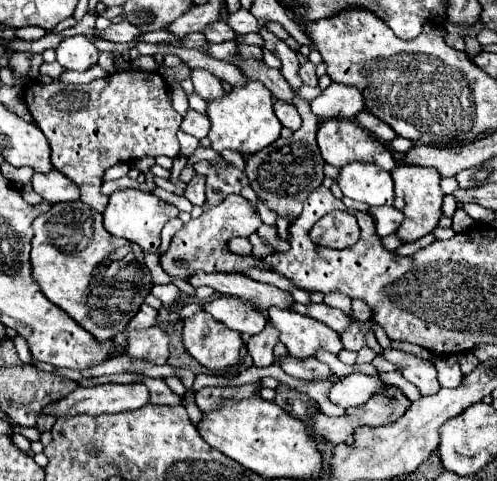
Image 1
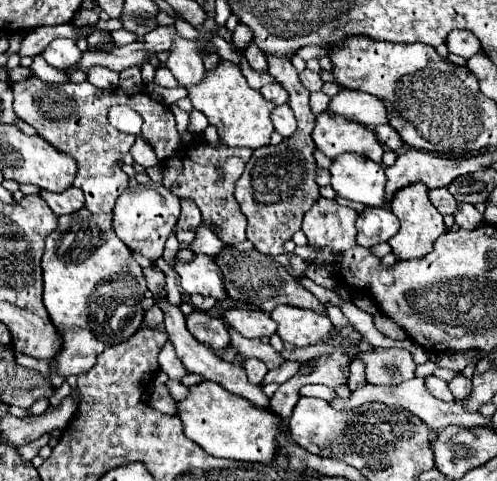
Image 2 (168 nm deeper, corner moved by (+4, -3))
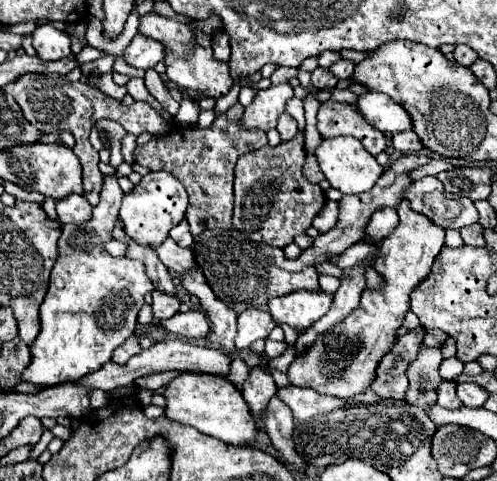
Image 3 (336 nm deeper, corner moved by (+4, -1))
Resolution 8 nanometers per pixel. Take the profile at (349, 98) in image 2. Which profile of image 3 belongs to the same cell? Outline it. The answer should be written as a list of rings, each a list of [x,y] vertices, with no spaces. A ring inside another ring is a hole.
[[[369,91],[361,95],[355,105],[361,111],[361,115],[381,133],[399,133],[413,129],[413,121],[409,119],[409,113],[389,95]]]

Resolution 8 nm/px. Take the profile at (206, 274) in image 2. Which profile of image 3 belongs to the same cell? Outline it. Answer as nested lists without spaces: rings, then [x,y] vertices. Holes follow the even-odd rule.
[[[167,237],[163,243],[159,243],[159,245],[153,247],[153,249],[157,251],[157,255],[159,255],[159,259],[163,261],[163,265],[165,265],[169,271],[177,273],[177,275],[189,271],[191,267],[197,267],[195,257],[193,257],[193,251],[179,247],[177,243],[173,243],[171,237]]]

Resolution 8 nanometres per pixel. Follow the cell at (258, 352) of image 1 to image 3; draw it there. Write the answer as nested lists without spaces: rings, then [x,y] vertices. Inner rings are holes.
[[[253,367],[251,375],[241,387],[241,393],[251,409],[251,415],[255,419],[261,419],[261,415],[265,415],[265,403],[269,403],[269,399],[277,393],[277,387],[267,371]]]

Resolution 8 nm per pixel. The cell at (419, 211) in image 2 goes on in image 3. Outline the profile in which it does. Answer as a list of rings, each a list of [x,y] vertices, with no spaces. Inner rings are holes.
[[[401,201],[397,213],[399,225],[381,241],[381,255],[377,255],[377,263],[373,263],[373,269],[383,277],[383,285],[379,289],[365,289],[359,307],[337,327],[319,335],[317,343],[305,351],[309,357],[303,361],[295,359],[289,365],[287,377],[291,385],[311,387],[321,395],[349,399],[357,393],[365,393],[369,383],[373,383],[381,355],[397,341],[397,329],[403,325],[405,313],[409,311],[411,291],[431,273],[431,265],[445,243],[445,231],[433,225],[425,215],[411,211],[409,201]]]

